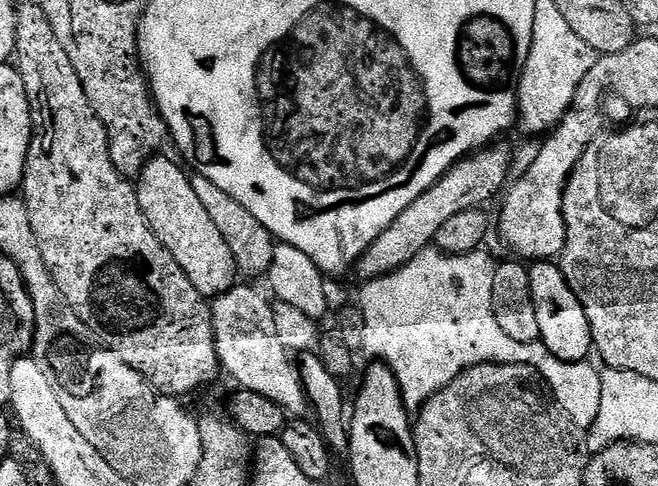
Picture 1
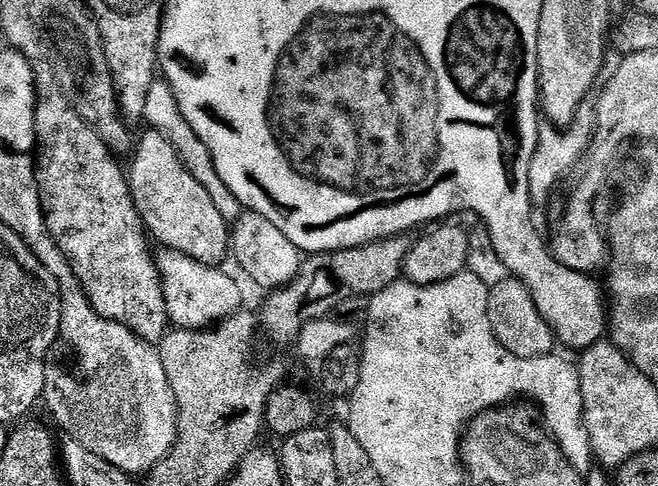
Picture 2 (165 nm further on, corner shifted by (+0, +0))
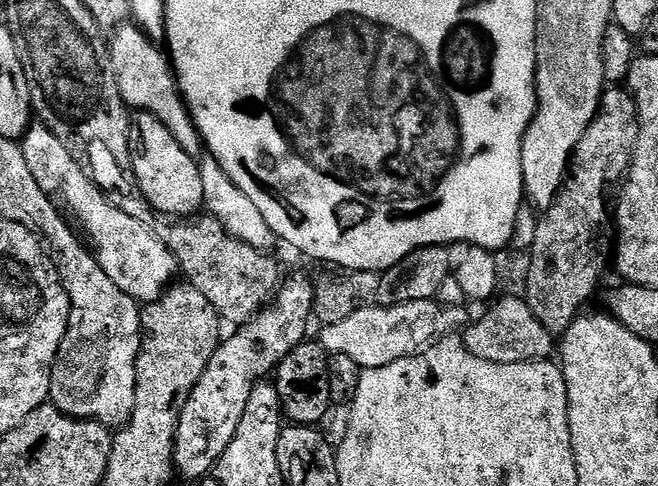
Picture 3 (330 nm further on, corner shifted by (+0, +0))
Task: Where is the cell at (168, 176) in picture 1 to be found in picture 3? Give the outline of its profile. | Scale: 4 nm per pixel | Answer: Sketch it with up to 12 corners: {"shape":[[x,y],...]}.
{"shape":[[148,112],[132,116],[132,169],[153,213],[204,208],[197,157]]}

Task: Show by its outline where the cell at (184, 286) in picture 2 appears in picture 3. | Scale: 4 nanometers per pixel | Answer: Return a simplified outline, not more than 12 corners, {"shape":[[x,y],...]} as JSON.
{"shape":[[36,122],[30,174],[61,198],[102,270],[137,302],[159,299],[176,255],[122,214]]}

